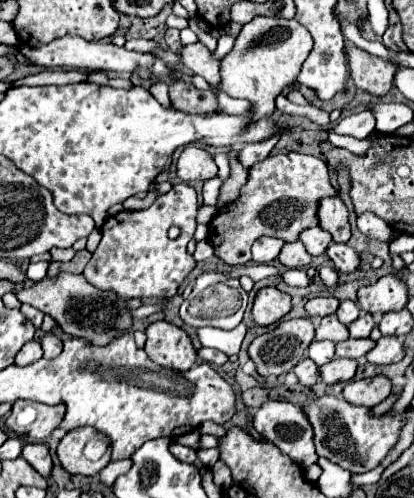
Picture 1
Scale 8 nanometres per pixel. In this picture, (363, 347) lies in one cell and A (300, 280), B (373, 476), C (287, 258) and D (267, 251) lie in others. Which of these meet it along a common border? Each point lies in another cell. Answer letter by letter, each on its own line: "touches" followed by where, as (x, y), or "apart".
A: apart
B: apart
C: apart
D: apart

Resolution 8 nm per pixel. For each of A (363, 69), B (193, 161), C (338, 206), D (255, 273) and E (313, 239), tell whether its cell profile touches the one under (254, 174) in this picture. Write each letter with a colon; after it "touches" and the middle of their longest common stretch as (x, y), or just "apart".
A: apart
B: apart
C: touches (318, 206)
D: touches (240, 265)
E: touches (305, 229)

